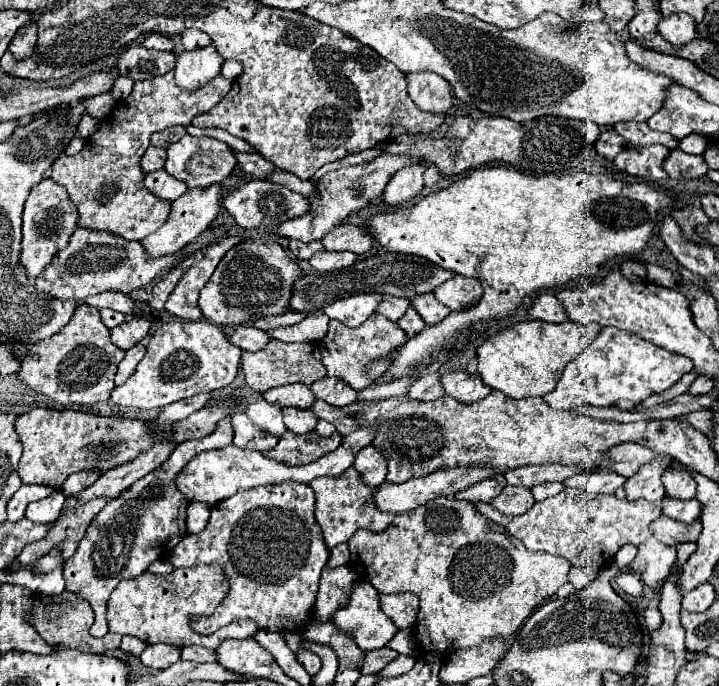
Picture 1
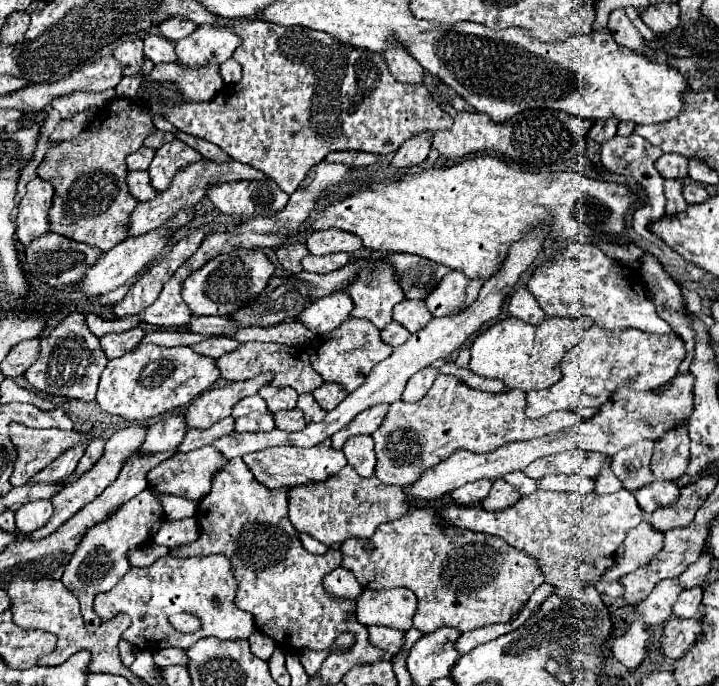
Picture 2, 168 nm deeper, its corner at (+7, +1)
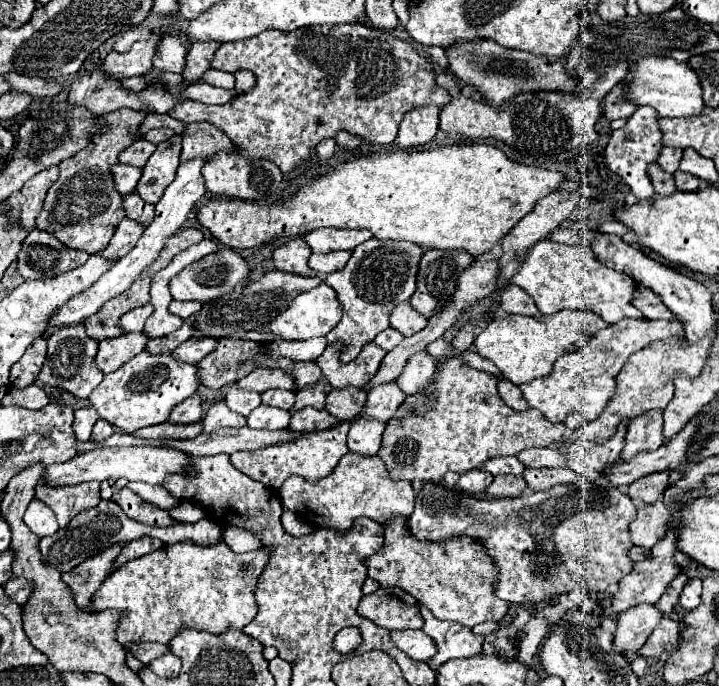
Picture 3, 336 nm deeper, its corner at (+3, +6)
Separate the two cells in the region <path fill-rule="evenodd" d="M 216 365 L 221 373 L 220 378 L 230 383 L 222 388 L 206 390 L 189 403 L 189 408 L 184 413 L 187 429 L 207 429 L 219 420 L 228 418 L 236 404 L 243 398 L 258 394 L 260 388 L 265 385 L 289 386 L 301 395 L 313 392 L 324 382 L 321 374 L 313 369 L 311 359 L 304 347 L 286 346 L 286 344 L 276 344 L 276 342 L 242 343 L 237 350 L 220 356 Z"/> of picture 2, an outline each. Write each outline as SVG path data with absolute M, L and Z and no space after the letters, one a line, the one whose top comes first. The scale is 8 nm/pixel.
M253 341L242 343L237 350L220 356L216 365L221 373L220 378L230 383L250 380L250 378L255 378L260 374L271 374L272 380L268 382L268 385L275 387L289 386L300 395L313 392L324 382L321 374L313 369L311 359L304 347L286 346L286 344L276 344L276 342Z
M260 374L250 380L229 383L222 388L209 389L189 403L185 411L187 429L207 429L231 416L233 407L243 398L258 394L272 380L271 374Z

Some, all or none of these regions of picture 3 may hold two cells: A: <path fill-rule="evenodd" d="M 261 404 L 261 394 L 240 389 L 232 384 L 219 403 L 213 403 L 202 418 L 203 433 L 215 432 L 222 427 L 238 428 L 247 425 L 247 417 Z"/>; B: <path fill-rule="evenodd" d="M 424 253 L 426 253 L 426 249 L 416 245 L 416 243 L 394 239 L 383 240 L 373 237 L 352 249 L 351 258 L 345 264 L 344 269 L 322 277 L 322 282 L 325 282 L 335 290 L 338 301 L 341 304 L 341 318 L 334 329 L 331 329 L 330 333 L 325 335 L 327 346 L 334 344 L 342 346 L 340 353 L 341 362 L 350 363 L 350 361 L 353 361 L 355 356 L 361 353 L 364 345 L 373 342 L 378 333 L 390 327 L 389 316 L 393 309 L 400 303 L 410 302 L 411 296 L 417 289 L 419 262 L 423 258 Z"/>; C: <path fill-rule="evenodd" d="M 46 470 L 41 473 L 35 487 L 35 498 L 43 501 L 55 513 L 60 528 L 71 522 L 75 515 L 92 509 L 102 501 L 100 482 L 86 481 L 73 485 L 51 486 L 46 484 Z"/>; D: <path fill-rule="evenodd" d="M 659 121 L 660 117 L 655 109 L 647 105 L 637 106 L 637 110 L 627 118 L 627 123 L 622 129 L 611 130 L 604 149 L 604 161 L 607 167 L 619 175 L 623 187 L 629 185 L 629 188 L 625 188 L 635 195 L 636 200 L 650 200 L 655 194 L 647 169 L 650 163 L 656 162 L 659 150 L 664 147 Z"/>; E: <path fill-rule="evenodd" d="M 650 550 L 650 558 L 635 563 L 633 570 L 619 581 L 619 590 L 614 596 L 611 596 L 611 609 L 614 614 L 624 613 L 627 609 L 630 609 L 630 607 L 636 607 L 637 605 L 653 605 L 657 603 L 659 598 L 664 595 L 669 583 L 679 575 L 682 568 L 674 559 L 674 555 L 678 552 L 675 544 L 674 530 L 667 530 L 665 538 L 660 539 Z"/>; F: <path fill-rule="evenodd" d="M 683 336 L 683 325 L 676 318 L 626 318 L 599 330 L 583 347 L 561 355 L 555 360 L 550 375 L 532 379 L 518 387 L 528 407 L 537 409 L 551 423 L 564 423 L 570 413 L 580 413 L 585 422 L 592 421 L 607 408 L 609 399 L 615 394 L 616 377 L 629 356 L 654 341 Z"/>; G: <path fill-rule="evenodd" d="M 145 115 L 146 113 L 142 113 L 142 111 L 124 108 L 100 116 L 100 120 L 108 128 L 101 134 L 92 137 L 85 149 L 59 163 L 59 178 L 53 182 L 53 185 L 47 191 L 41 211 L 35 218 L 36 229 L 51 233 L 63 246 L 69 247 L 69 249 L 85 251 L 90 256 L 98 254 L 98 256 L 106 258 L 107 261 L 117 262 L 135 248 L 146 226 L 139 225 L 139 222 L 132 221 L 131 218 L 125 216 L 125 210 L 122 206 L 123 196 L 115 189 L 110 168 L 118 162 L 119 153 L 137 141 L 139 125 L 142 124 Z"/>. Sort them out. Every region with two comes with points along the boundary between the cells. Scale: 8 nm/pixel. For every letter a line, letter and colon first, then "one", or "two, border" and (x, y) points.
A: two, border (224, 399), (228, 408), (239, 412), (246, 418)
B: one
C: one
D: one
E: one
F: one
G: two, border (126, 216), (114, 228), (108, 243), (98, 253)

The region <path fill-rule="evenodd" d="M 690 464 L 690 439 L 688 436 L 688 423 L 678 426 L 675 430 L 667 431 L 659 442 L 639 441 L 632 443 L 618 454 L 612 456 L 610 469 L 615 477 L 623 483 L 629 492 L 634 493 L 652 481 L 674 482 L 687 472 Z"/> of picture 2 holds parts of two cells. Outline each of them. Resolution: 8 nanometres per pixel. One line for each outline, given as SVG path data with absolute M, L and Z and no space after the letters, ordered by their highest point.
M688 423L667 431L659 442L654 443L650 468L654 481L674 482L687 472L690 464L690 439Z
M639 441L632 443L618 454L612 456L610 469L629 492L634 493L654 481L650 468L654 453L654 443Z

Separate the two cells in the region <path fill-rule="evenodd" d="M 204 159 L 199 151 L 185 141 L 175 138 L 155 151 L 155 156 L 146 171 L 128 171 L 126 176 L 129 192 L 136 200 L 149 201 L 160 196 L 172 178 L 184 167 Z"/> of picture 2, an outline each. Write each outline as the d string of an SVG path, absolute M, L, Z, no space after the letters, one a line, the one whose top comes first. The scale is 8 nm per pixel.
M175 138L155 151L148 172L155 190L164 192L172 178L184 167L204 159L199 151L188 146L185 141Z
M128 171L126 176L129 192L136 200L149 201L160 196L159 190L155 190L151 184L151 177L146 171Z

